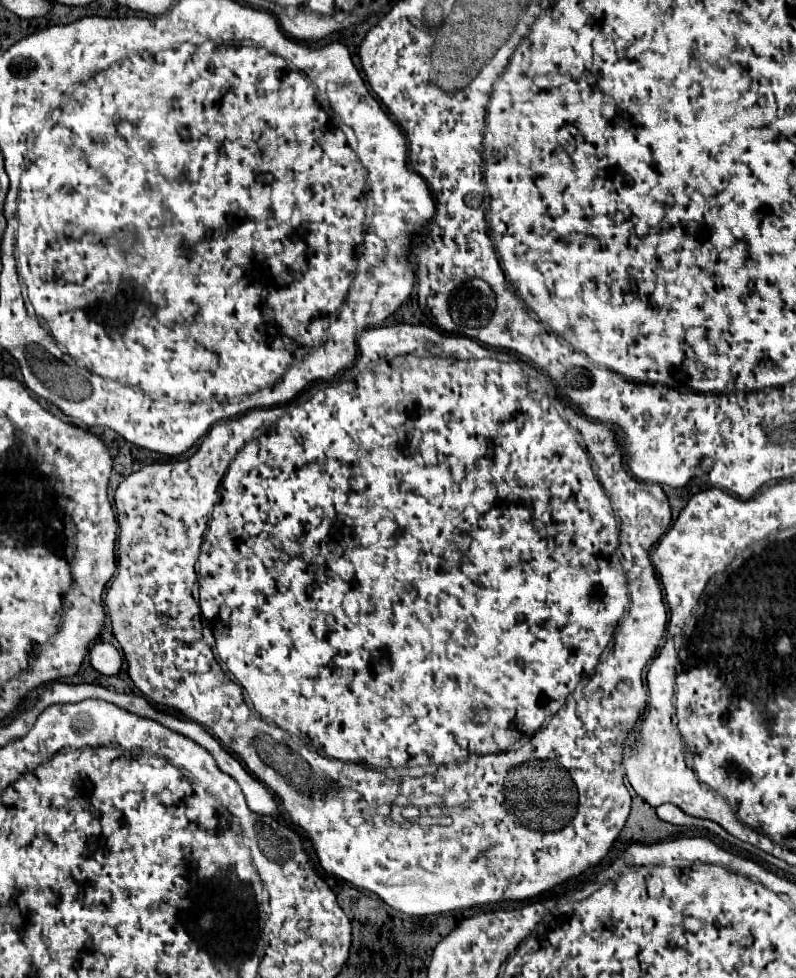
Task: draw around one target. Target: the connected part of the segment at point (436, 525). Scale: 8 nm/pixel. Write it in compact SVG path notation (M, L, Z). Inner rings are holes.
M391 325L391 327L379 327L379 329L367 329L367 331L363 331L363 333L361 333L361 335L359 335L359 337L357 337L357 343L359 343L359 354L360 354L360 351L361 351L361 356L360 356L360 357L358 357L358 360L357 360L357 362L356 362L356 364L355 364L355 365L354 365L354 366L353 366L353 367L352 367L352 368L351 368L351 369L349 369L349 370L347 370L347 371L346 371L346 372L345 372L345 373L344 373L344 375L343 375L343 376L342 376L342 377L341 377L341 381L337 381L337 383L335 383L335 385L329 385L329 387L325 387L325 389L321 389L321 391L317 391L317 393L315 393L315 395L311 395L311 397L309 397L309 399L307 399L307 401L303 401L303 403L291 403L291 405L289 405L289 407L287 407L287 405L285 405L285 408L284 408L284 407L283 407L283 406L275 406L275 408L257 408L257 409L252 409L252 410L249 410L249 411L248 411L248 412L246 412L246 413L244 413L244 414L241 414L241 415L239 415L239 416L237 416L237 417L235 417L235 418L233 418L233 419L228 419L228 420L223 420L223 421L220 421L220 422L218 422L218 423L216 423L216 424L215 424L215 425L213 425L213 427L211 427L211 431L209 431L209 435L207 435L207 437L205 437L205 439L203 439L203 443L201 443L201 445L199 445L199 449L197 449L197 453L195 453L195 455L193 455L193 457L191 457L191 459L181 459L181 461L171 461L171 463L153 463L153 465L147 465L147 467L143 467L143 469L139 469L139 471L135 471L135 473L131 473L131 475L129 475L129 477L127 477L127 479L125 479L125 481L121 481L121 485L119 485L119 487L117 487L117 491L115 491L115 507L117 507L117 521L119 521L119 543L117 543L117 559L119 559L119 561L117 561L117 575L115 575L115 577L113 577L113 579L111 579L111 587L109 587L109 589L107 589L107 592L106 592L106 597L105 597L105 609L106 609L106 613L107 613L107 615L108 615L108 616L109 616L109 617L110 617L110 621L111 621L111 625L113 625L113 635L115 635L115 639L117 639L117 641L119 641L119 645L121 645L121 649L123 649L123 653L125 653L125 657L127 657L127 663L129 663L129 677L131 677L131 679L133 679L133 683L135 683L135 687L137 687L137 689L141 689L141 693L143 693L143 695L145 695L145 697L147 697L147 699L149 699L149 701L153 701L153 703L157 703L157 705L163 705L163 707L167 707L167 709L171 709L171 711L175 711L175 713L181 713L181 715L183 715L183 717L185 717L185 719L191 719L191 721L195 721L195 723L199 723L199 725L203 725L203 727L205 727L205 729L207 729L207 731L209 731L209 733L211 733L211 735L213 735L213 737L217 737L217 739L219 739L219 741L221 741L221 743L223 743L223 745L225 745L225 747L229 747L229 751L231 751L231 753L233 753L233 755L235 755L235 757L237 757L237 759L239 759L239 761L241 761L241 763L243 763L243 765L245 765L245 767L247 767L247 771L249 771L249 773L251 773L251 775L253 775L253 777L257 777L257 779L259 779L259 781L261 781L261 783L263 783L263 785L265 785L265 787L267 787L267 789L271 789L271 791L273 791L273 793L275 793L275 795L277 795L277 797L279 797L279 799L281 799L281 801L283 801L283 807L285 807L285 809L287 809L287 813L289 813L289 815L291 815L291 819L293 819L293 823L297 823L297 825L299 825L299 827L301 827L301 829L305 829L305 831L307 831L307 833L309 833L309 835L311 835L311 839L313 839L313 845L315 845L315 851L317 851L317 857L319 857L319 861L321 861L321 867L323 867L323 869L325 869L325 871L327 871L327 873L333 873L333 875L337 875L337 877L341 877L341 879L345 879L345 881L347 881L347 883L351 883L351 885L355 885L355 887L359 887L359 889L367 889L367 891L371 891L371 893L375 893L375 895L379 895L379 899L383 899L383 901L385 901L385 903L387 903L387 905L389 905L389 907L393 907L393 909L395 909L395 911L401 911L401 913L407 913L407 915L431 915L431 913L447 913L447 911L455 911L455 909L467 909L467 907L475 907L475 905L485 905L485 903L499 903L499 901L523 901L523 899L531 899L531 897L535 897L535 895L539 895L539 893L541 893L541 891L547 891L547 889L553 889L553 887L555 887L555 885L561 885L561 883L565 883L565 881L569 881L569 879L573 879L573 877L577 877L577 875L581 875L581 873L583 873L583 871L587 871L587 869L589 869L589 867L593 867L593 865L597 865L597 863L599 863L599 861L601 861L601 859L603 859L603 857L605 857L605 855L607 855L607 851L609 851L609 849L611 849L611 845L613 845L613 841L615 841L615 839L617 839L617 835L619 835L619 833L621 833L621 829L623 829L623 825L625 825L625 821L627 821L627 815L629 815L629 805L631 805L631 795L629 795L629 791L627 791L627 787L625 787L625 781L623 781L623 767L621 767L621 759L623 759L623 741L625 741L625 739L627 739L627 735L629 735L629 733L631 733L631 731L633 731L633 727L635 727L635 723L637 723L637 719L639 719L639 717L641 717L641 715L643 715L643 711L645 711L645 707L647 707L647 693L645 693L645 689L643 689L643 681L641 681L641 673L643 673L643 667L645 667L645 665L647 665L647 661L649 661L649 659L651 659L651 657L653 657L653 653L655 653L655 651L657 651L657 647L659 647L659 641L661 641L661 637L663 637L663 631L665 631L665 625L667 625L667 609L665 609L665 603L663 603L663 593L661 593L661 589L659 589L659 579L657 579L657 577L655 577L655 567L653 567L653 563L651 563L651 555L649 555L649 553L651 553L651 547L653 547L653 545L655 545L655 543L657 543L657 539L659 539L659 537L661 537L661 535L663 535L663 533L665 533L665 531L667 531L667 529L669 529L669 525L671 525L671 507L669 507L669 501L667 501L667 495L665 495L665 493L663 493L663 489L661 489L661 487L659 487L659 485L655 485L655 483L643 483L643 481L639 481L639 479L635 479L635 477L633 477L633 475L631 475L631 471L627 471L627 467L625 467L625 465L623 465L623 451L621 451L621 447L619 447L619 441L617 441L617 435L615 435L615 431L613 431L613 429L611 429L611 425L607 425L607 423L599 423L599 421L591 421L591 419L587 419L587 417L583 417L583 415L582 415L582 414L581 414L581 413L578 413L578 412L574 412L574 413L571 413L571 415L569 415L569 420L565 420L565 419L563 419L563 415L561 415L561 401L559 401L559 393L557 393L557 389L555 389L555 385L553 385L553 383L551 383L551 381L549 381L549 379L547 379L547 377L545 377L545 375L543 375L543 373L539 373L539 371L537 371L537 369L533 369L533 367L529 367L529 373L527 373L527 371L525 371L525 369L523 369L523 367L525 367L525 363L523 363L523 361L507 361L507 363L503 363L503 361L497 361L497 359L499 359L499 355L501 355L501 351L497 351L497 349L489 349L489 347L483 347L483 345L479 345L479 343L473 343L473 341L471 341L471 339L467 339L467 337L461 337L461 335L455 335L455 334L452 334L452 336L451 336L451 335L450 335L450 334L446 334L446 333L443 333L443 332L442 332L442 331L441 331L441 333L439 333L439 331L437 331L437 329L433 329L433 327L425 327L425 325L417 325L417 327L415 327L415 325ZM221 479L223 479L223 493L221 493L221 499L220 499L220 493L217 493L217 485L219 485L219 483L221 483ZM195 581L197 581L197 583L198 583L198 584L199 584L199 603L197 603L197 601L195 601L195 599L193 599L193 593L191 593L191 591L193 591L193 585L195 585ZM583 677L589 677L589 679L587 679L587 683L585 683L585 685L583 685L583 687L581 687L581 689L579 689L579 691L577 691L577 693L573 693L573 689L575 689L575 687L577 687L577 683L579 683L579 681L581 681L581 679L583 679ZM527 731L535 731L535 733L533 733L533 735L531 735L531 737L525 737L525 739L523 739L523 741L519 741L519 739L521 739L521 737L523 737L523 735L527 735ZM431 793L435 793L435 799L433 799L433 805L431 805L431 797L423 797L423 795L431 795ZM393 807L401 807L401 808L402 808L402 809L403 809L403 808L404 808L404 809L403 809L403 811L401 811L401 813L403 813L403 815L405 815L405 817L407 817L407 815L411 815L411 821L405 821L405 819L401 819L401 821L393 821L393 819L391 819L391 817L389 817L389 813L391 813L391 809L392 809L392 808L393 808ZM441 815L445 815L445 817L451 817L451 821L437 821L437 817L441 817Z

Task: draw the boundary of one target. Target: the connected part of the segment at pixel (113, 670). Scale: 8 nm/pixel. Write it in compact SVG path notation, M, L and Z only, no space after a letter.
M95 643L89 653L91 665L101 673L101 675L117 675L121 669L121 653L111 645L111 643Z

